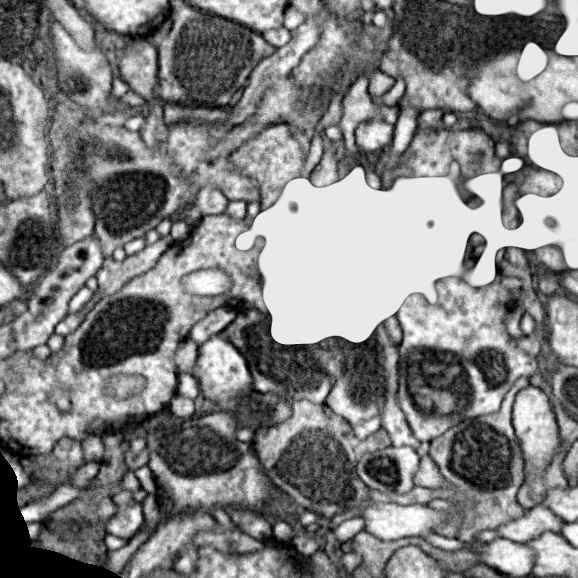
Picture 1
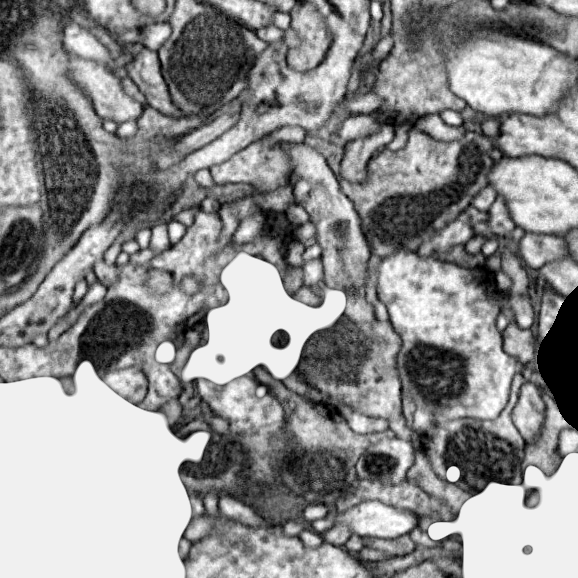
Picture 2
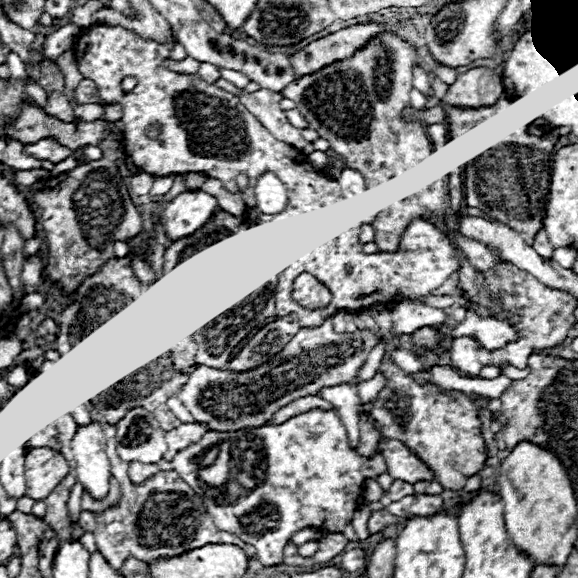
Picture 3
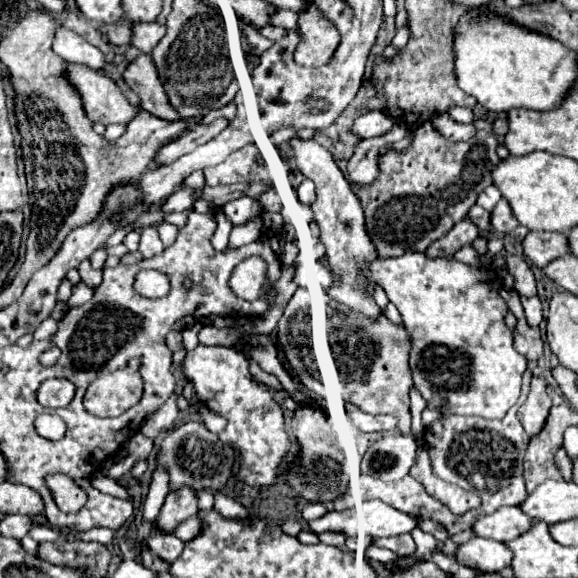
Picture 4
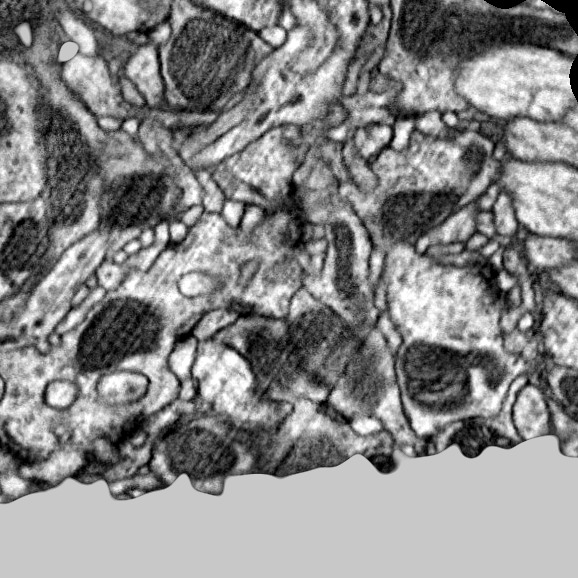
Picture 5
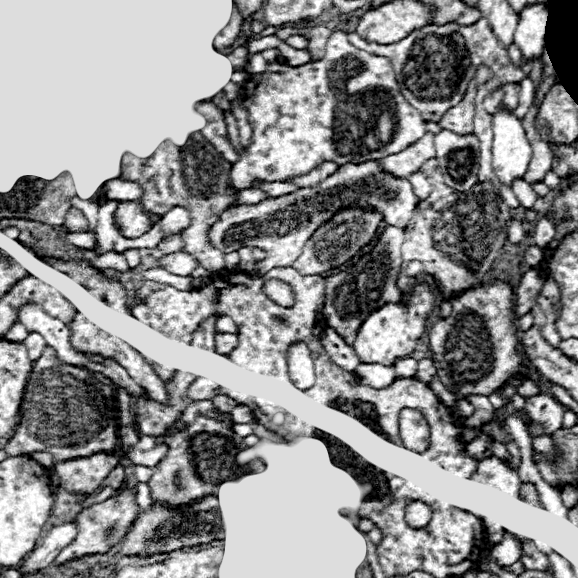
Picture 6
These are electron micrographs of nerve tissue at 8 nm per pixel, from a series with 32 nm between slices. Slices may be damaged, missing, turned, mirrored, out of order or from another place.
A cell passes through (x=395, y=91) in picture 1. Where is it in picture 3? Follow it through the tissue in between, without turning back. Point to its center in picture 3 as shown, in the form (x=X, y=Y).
(x=512, y=373)

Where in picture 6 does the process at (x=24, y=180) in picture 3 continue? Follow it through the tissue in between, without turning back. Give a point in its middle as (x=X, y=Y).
(x=530, y=387)

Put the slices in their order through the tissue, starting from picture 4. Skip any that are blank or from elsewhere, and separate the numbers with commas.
4, 2, 5, 6, 1, 3

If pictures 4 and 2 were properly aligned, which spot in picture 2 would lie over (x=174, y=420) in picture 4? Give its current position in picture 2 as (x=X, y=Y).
(x=176, y=419)

